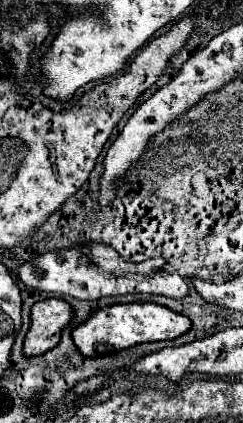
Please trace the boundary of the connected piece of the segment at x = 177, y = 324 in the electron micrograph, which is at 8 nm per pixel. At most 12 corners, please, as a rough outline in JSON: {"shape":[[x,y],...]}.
{"shape":[[161,304],[99,308],[71,332],[83,356],[173,340],[187,316]]}

